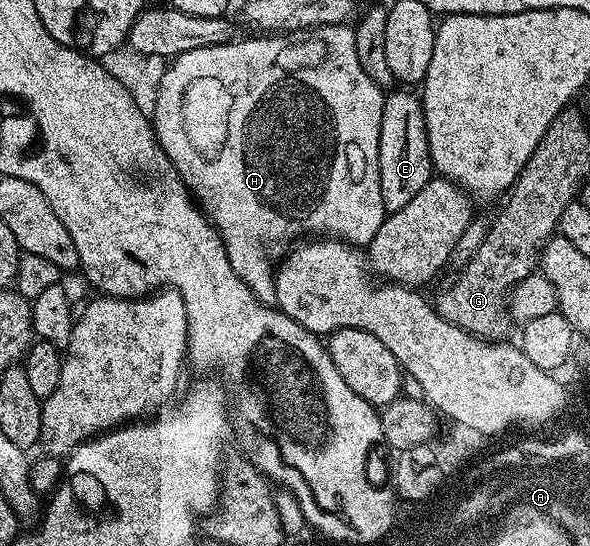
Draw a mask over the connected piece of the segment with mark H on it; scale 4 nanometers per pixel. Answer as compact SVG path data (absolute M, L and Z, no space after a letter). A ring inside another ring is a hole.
M353 26L316 27L305 34L274 33L269 37L260 38L264 39L242 37L232 43L201 47L173 56L163 74L163 80L160 81L152 122L154 136L158 138L158 144L164 149L174 170L181 175L182 182L208 212L210 222L218 228L222 244L226 246L226 256L236 277L240 277L240 281L244 281L244 285L250 287L254 296L262 303L274 305L276 304L274 292L276 261L281 260L287 254L288 248L295 240L299 237L310 237L315 233L321 233L326 237L337 237L362 249L370 244L372 237L376 237L376 229L380 229L380 225L386 220L388 212L384 209L384 201L380 197L380 169L378 168L384 91L360 67L360 57L356 55L356 37Z

